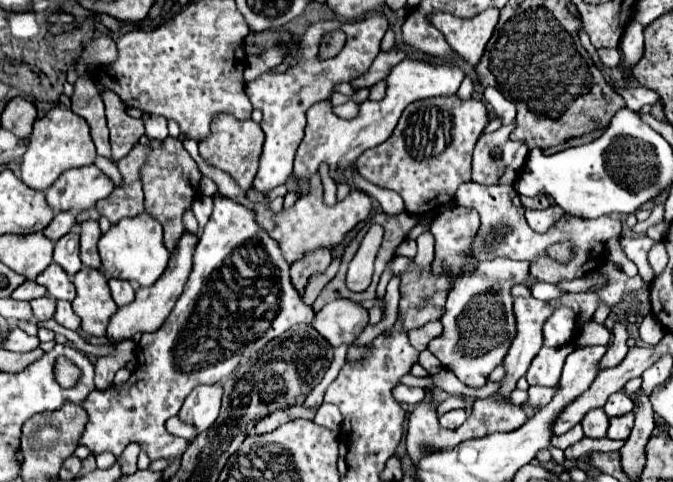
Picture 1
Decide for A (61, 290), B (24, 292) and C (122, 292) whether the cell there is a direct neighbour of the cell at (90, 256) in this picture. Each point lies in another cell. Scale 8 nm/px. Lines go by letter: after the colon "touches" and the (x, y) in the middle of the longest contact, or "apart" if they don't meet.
A: apart
B: apart
C: apart

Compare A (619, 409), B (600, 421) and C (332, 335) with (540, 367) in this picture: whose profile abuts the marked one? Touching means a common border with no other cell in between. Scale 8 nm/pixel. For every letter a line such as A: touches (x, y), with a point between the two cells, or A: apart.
A: apart
B: apart
C: apart

